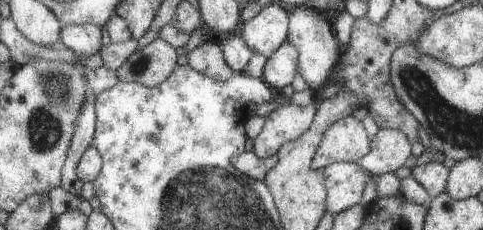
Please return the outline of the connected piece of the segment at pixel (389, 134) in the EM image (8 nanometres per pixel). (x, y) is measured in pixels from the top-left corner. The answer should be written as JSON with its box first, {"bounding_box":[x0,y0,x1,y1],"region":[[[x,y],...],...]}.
{"bounding_box":[356,128,411,176],"region":[[[378,128],[372,139],[372,148],[369,153],[356,161],[370,175],[378,176],[394,172],[400,168],[409,157],[411,142],[404,133],[389,128]]]}

